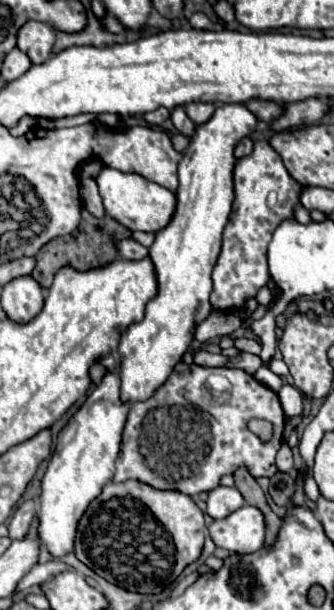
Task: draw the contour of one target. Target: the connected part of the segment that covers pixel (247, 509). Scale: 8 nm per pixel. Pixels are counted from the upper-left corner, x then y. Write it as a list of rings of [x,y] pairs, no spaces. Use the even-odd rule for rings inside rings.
[[[242,506],[224,520],[210,524],[210,538],[216,546],[238,554],[252,554],[264,544],[264,514],[256,506]]]

